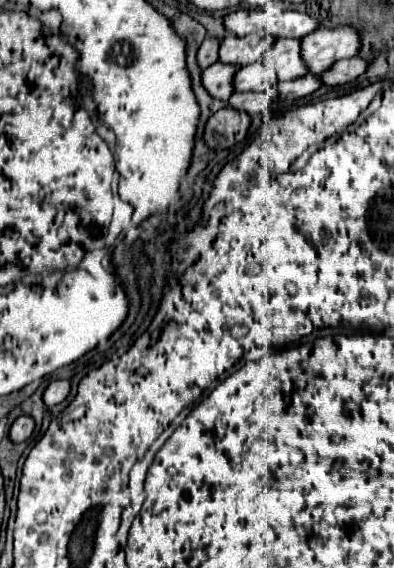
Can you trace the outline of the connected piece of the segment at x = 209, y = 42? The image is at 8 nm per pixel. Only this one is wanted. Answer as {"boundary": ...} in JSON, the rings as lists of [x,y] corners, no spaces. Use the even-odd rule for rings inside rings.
{"boundary":[[[205,37],[203,45],[197,51],[197,61],[199,61],[201,69],[207,69],[209,65],[219,61],[219,41],[221,39],[217,39],[217,37]]]}

